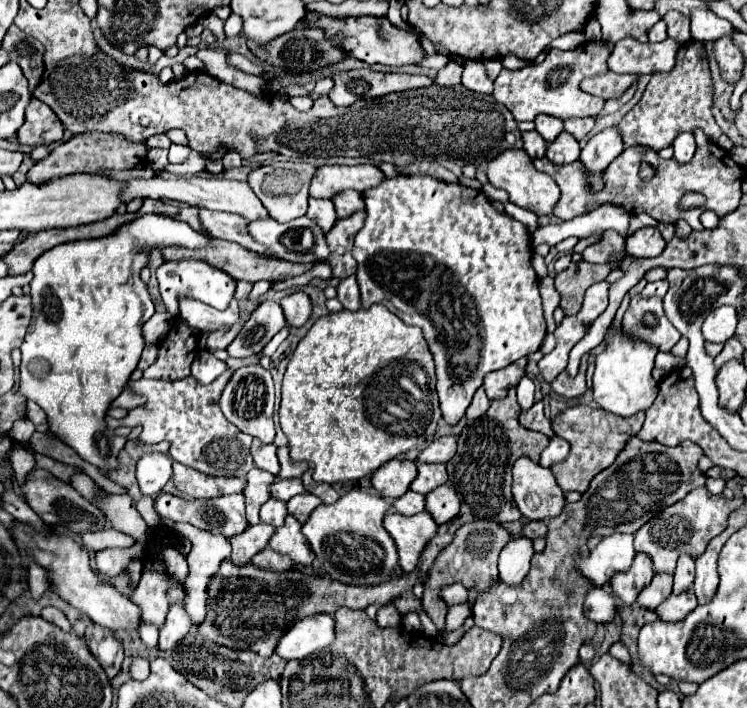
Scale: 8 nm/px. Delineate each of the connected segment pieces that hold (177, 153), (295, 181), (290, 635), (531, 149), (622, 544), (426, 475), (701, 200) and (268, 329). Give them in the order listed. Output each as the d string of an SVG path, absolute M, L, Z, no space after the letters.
M171 144L171 156L169 156L169 162L171 162L171 164L181 164L181 162L185 162L187 156L189 156L189 152L191 152L191 148L187 148L187 146Z
M273 162L273 166L261 166L253 170L249 176L249 186L253 192L257 192L257 198L263 202L273 220L289 222L303 216L307 210L307 190L313 178L313 170L317 168L305 162Z
M315 614L297 620L289 632L281 636L275 654L283 660L303 660L333 642L333 616Z
M535 130L523 132L523 150L529 154L529 158L543 158L547 150L547 142Z
M611 534L605 536L587 556L585 562L575 560L577 572L587 578L593 586L601 588L611 580L613 574L629 570L633 562L633 536L631 534Z
M419 464L419 474L413 480L411 490L419 492L419 494L427 494L445 482L447 482L445 464Z
M688 192L683 196L680 203L683 208L690 208L702 206L705 203L705 200L705 196L701 193Z
M261 302L251 318L243 324L237 338L227 346L229 356L233 358L247 358L259 354L263 346L285 326L283 310L277 302Z

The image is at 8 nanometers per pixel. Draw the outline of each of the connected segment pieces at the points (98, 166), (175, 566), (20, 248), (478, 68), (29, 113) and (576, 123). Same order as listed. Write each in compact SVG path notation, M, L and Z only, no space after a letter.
M83 132L75 134L71 140L57 146L47 158L37 162L29 178L31 182L45 182L49 178L73 174L73 172L97 172L97 170L131 170L141 166L147 160L147 146L145 142L131 142L123 134L97 134L97 132Z
M167 548L163 551L162 557L170 575L180 580L187 578L189 567L186 556L181 555L175 548Z
M41 230L41 232L35 232L31 236L27 236L21 244L17 244L3 260L9 264L11 268L11 276L17 276L17 274L25 274L27 270L33 268L33 262L47 250L59 246L59 244L67 244L67 242L59 242L59 232L61 230Z
M467 60L463 76L461 76L461 84L465 88L473 90L473 92L481 92L481 94L491 94L493 92L493 82L487 78L483 62Z
M33 98L25 110L25 124L19 128L17 138L25 146L51 144L63 138L63 124L47 104Z
M569 118L563 124L565 124L565 132L569 132L575 140L581 140L591 132L593 118Z

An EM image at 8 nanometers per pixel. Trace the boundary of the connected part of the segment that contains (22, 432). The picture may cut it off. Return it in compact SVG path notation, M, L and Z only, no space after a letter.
M21 418L9 430L9 438L17 440L17 442L27 442L33 432L35 432L35 424L31 420L27 420L27 418Z

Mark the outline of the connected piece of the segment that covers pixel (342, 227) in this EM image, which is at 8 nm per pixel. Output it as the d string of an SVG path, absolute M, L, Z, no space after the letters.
M359 210L347 218L339 218L327 234L327 242L331 250L331 258L327 264L331 266L335 278L345 278L355 274L355 258L351 256L351 248L353 248L353 238L357 230L361 230L363 220L365 220L365 212Z

